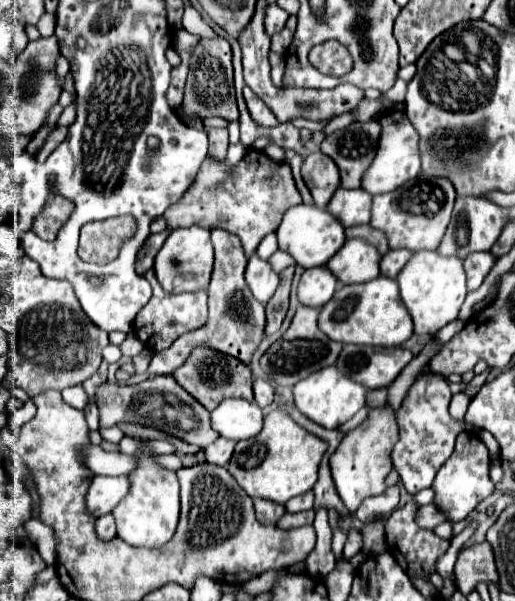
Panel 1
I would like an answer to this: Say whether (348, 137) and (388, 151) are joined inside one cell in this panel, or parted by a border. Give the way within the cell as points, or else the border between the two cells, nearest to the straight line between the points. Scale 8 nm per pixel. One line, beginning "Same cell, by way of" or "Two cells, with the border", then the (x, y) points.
Two cells, with the border (361, 184), (365, 172), (368, 172), (368, 169), (372, 167), (373, 160), (376, 159), (377, 148), (380, 144), (382, 128), (378, 119)

